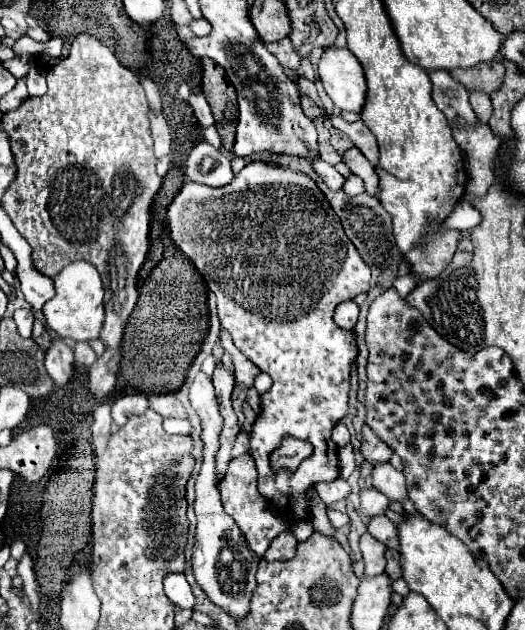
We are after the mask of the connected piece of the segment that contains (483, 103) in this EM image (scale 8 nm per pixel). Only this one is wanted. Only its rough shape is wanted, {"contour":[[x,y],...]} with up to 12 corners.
{"contour":[[469,92],[471,108],[479,124],[491,118],[491,98],[487,94]]}

